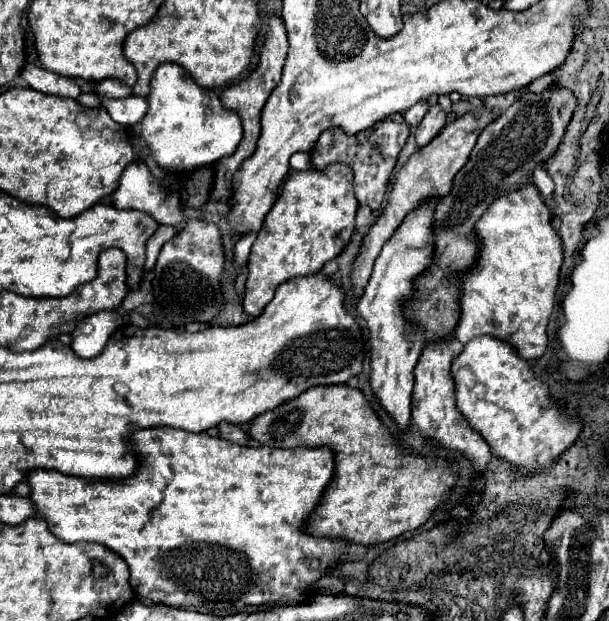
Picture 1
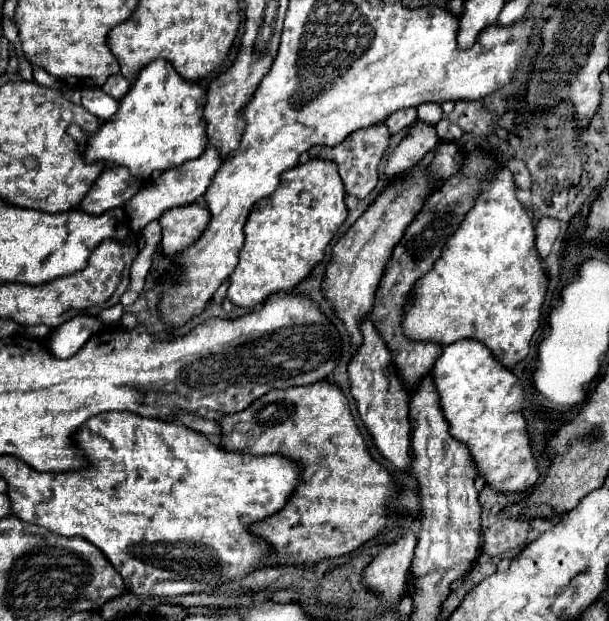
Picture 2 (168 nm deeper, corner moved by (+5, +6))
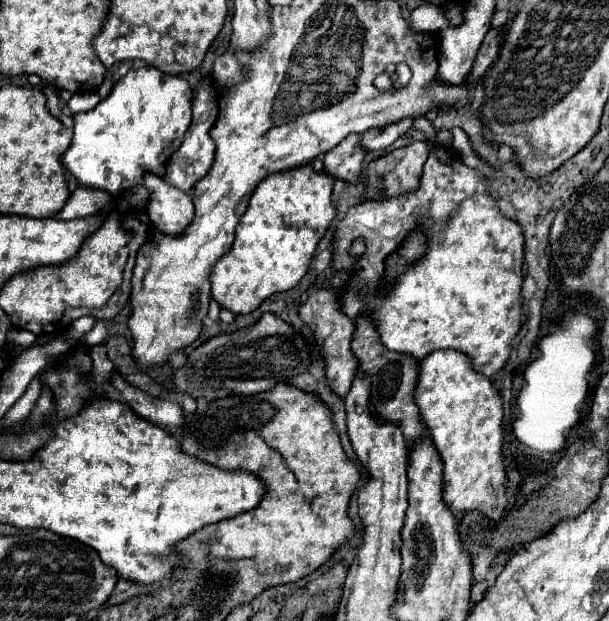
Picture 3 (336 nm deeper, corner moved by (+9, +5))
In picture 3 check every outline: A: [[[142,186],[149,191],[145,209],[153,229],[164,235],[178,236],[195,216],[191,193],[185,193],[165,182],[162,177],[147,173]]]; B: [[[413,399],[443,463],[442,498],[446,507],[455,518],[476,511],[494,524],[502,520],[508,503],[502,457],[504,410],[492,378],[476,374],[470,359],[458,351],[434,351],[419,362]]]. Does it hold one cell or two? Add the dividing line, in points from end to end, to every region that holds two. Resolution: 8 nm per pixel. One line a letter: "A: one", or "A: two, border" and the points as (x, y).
A: one
B: one

